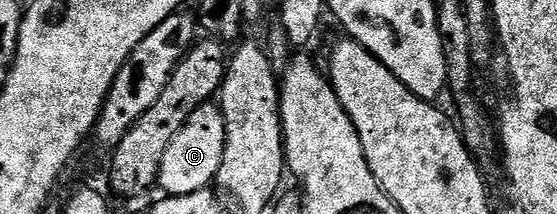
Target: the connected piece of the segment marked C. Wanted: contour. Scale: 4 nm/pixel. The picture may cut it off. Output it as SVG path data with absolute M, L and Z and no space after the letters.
M215 102L204 103L182 125L182 129L170 141L166 157L162 157L158 187L165 196L190 195L213 186L218 169L222 165L222 153L226 141L226 125Z

